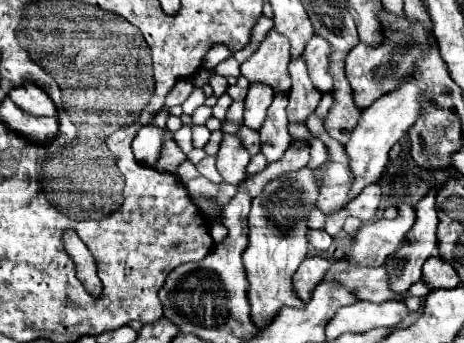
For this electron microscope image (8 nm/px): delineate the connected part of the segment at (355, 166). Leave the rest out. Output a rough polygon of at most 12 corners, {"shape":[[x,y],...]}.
{"shape":[[416,81],[362,111],[344,145],[350,199],[376,183],[414,125]]}

